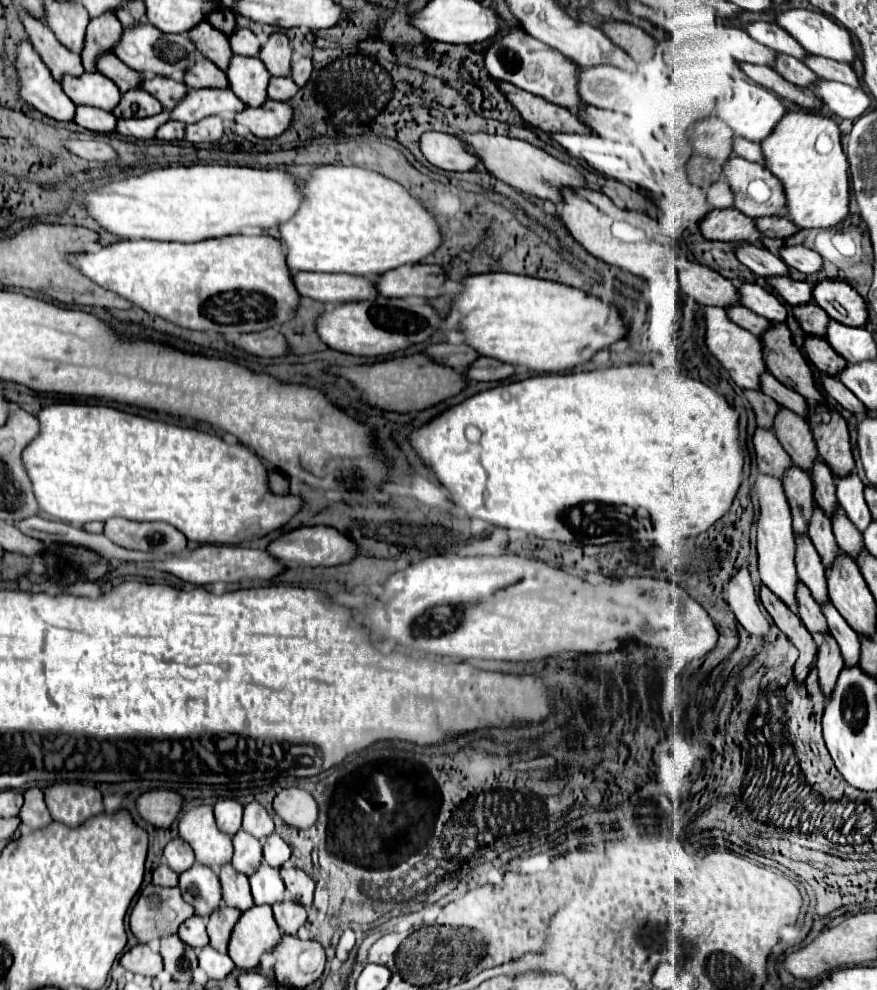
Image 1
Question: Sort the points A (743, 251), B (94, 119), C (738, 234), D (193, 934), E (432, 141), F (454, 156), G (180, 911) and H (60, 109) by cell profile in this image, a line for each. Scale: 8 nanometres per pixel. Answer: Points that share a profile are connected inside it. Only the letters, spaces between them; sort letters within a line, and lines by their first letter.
A
B
C
D
E F
G
H

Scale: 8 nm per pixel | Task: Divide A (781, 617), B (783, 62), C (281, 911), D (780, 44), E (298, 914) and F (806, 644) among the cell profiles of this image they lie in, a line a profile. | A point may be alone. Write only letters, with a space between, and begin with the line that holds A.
A F
B
C E
D

